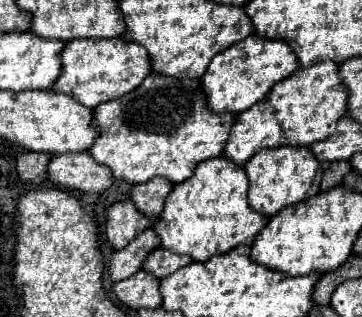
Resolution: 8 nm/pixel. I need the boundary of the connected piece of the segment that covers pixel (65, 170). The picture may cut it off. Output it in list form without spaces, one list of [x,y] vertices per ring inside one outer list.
[[[89,151],[55,155],[49,163],[49,179],[55,185],[81,193],[105,191],[115,183],[111,169],[97,163]]]

